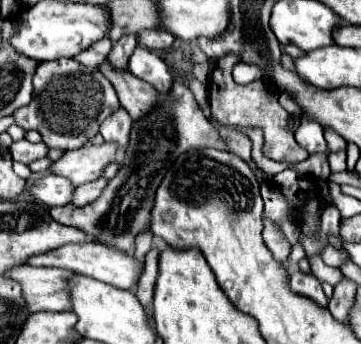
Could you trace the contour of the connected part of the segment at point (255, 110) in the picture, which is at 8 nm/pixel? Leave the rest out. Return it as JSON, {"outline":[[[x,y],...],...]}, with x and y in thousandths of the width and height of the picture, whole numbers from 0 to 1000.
{"outline":[[[618,160],[590,212],[579,241],[579,305],[584,328],[607,358],[623,363],[662,363],[662,369],[723,369],[734,381],[734,451],[756,468],[789,468],[789,474],[834,474],[856,456],[856,445],[823,422],[806,387],[795,387],[795,346],[801,328],[773,305],[773,270],[762,253],[751,253],[734,235],[701,235],[684,247],[657,247],[640,230],[645,189],[662,183],[657,160]]]}

